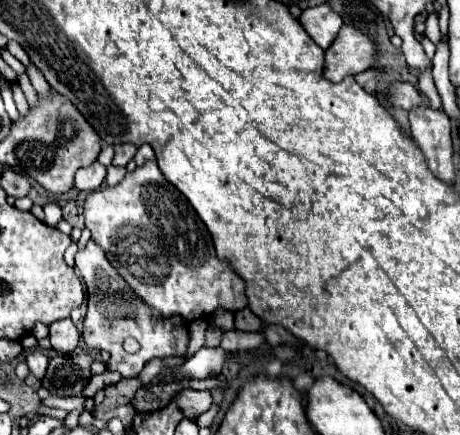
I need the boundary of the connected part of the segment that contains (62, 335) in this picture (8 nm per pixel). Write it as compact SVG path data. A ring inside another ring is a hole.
M64 318L64 320L58 320L58 322L50 324L50 336L48 338L50 338L50 344L56 352L68 354L76 348L80 334L78 334L76 326L72 324L72 320Z

